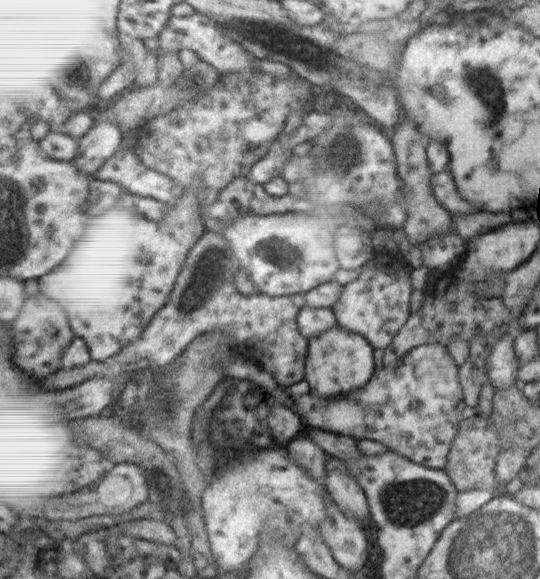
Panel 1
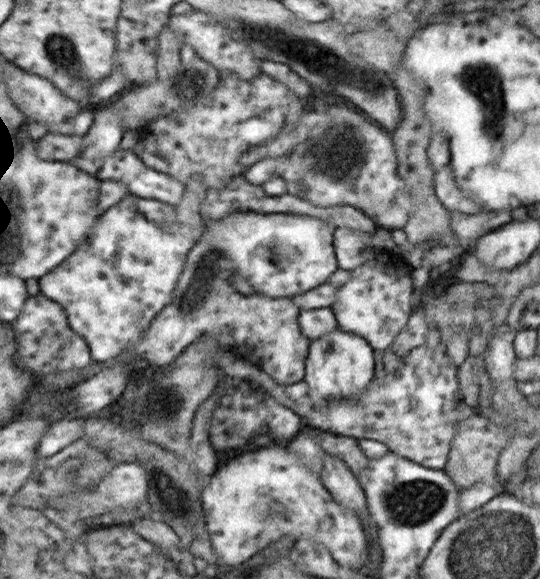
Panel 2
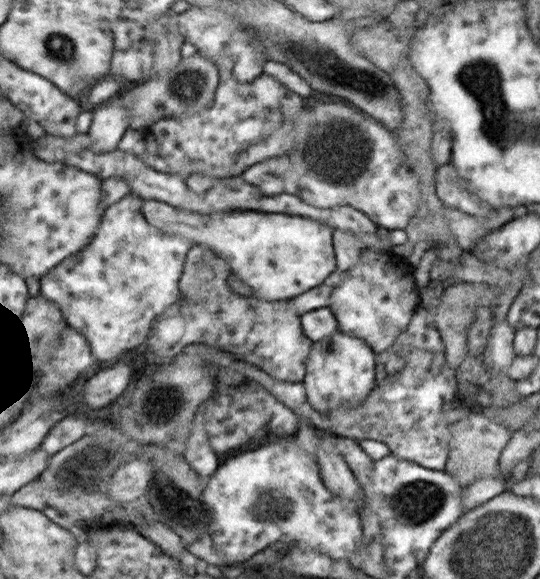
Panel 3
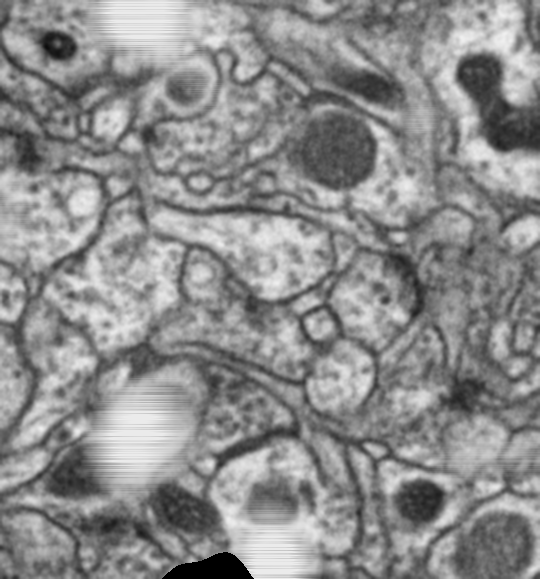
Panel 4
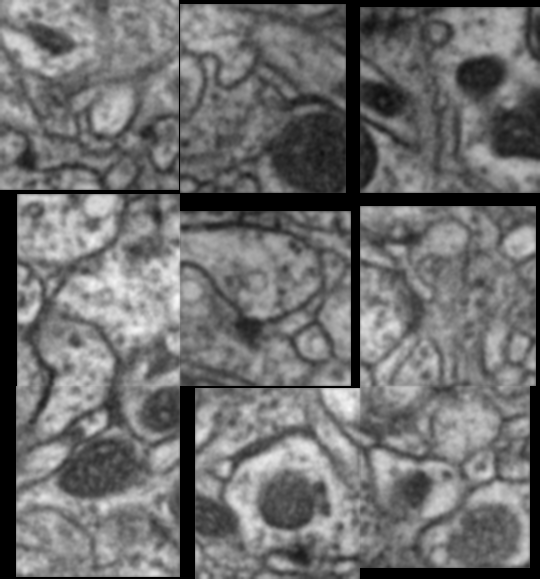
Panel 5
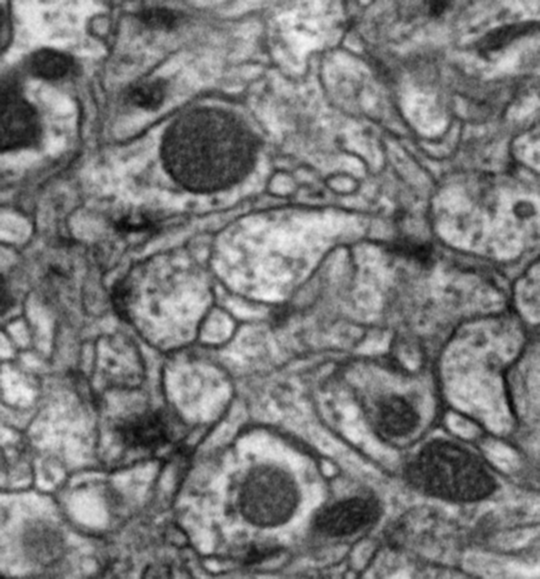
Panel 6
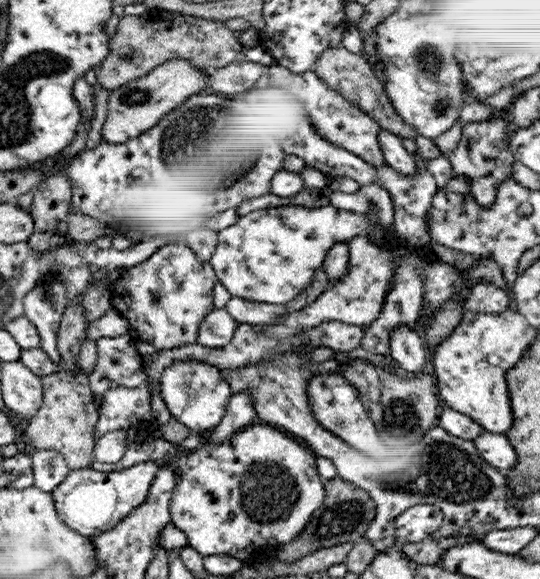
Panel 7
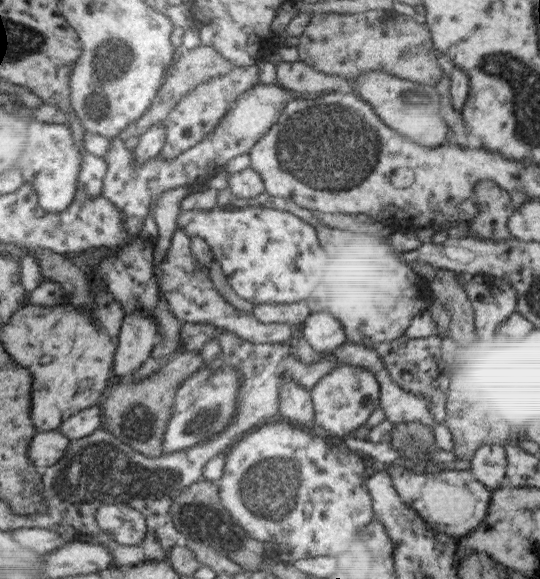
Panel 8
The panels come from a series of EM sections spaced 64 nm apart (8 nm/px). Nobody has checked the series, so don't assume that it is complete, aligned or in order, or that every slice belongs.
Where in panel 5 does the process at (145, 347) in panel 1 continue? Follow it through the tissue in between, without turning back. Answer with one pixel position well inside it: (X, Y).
(255, 354)

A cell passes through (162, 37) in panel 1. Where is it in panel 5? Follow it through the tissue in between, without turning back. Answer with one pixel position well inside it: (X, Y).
(205, 26)

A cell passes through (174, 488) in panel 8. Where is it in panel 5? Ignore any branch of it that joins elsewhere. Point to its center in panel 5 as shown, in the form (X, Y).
(107, 488)

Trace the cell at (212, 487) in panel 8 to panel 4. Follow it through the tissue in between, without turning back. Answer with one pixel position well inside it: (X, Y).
(180, 495)

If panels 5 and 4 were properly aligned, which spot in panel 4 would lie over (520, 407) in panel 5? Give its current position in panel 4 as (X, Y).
(530, 418)

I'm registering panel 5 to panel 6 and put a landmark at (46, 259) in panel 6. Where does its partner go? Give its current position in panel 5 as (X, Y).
(489, 271)

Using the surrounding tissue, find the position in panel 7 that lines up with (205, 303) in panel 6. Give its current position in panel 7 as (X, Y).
(205, 303)

